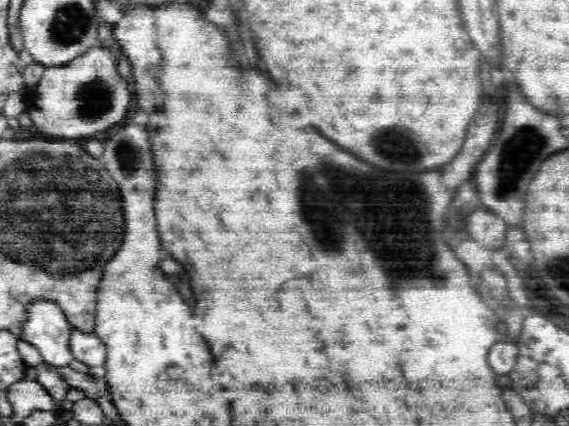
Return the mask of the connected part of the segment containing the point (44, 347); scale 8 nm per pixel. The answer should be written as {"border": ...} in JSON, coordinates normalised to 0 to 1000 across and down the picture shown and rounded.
{"border":[[[69,704],[62,709],[62,732],[54,732],[54,761],[39,770],[32,798],[56,808],[72,829],[79,852],[93,859],[118,859],[128,850],[130,829],[123,819],[127,765],[114,735],[97,723],[97,709]]]}

